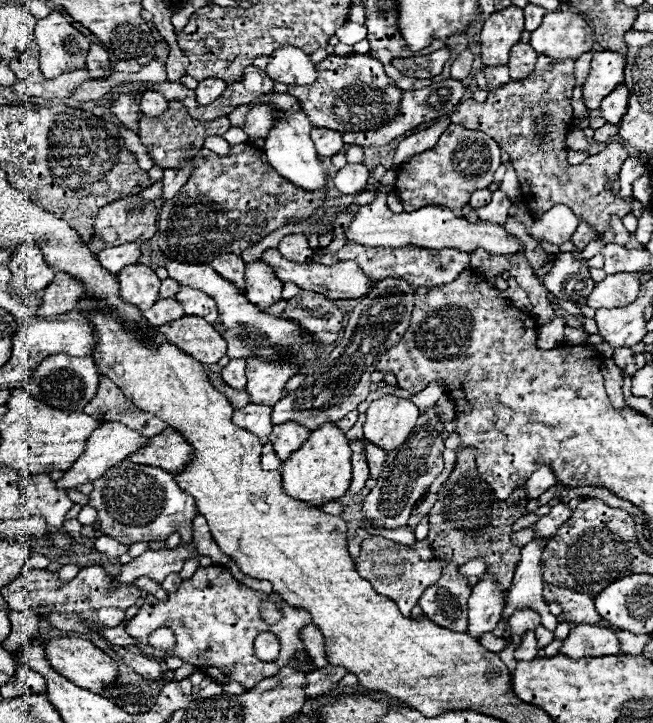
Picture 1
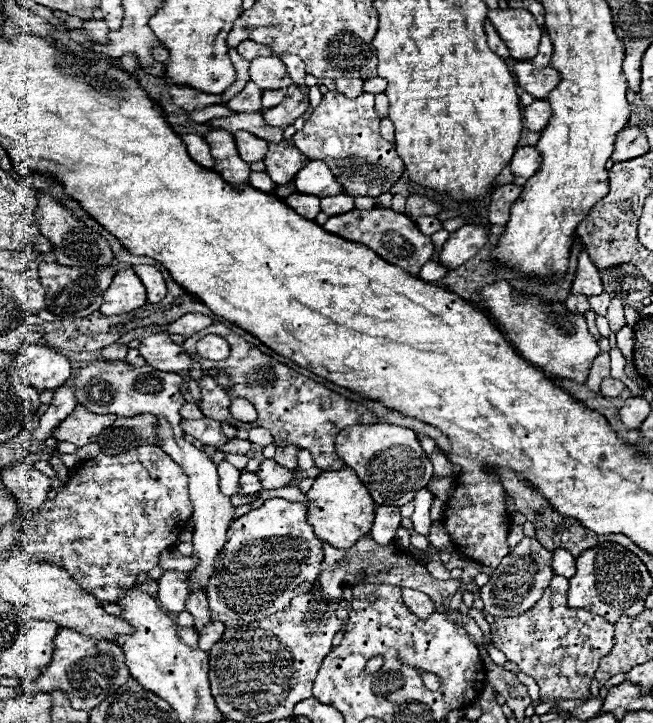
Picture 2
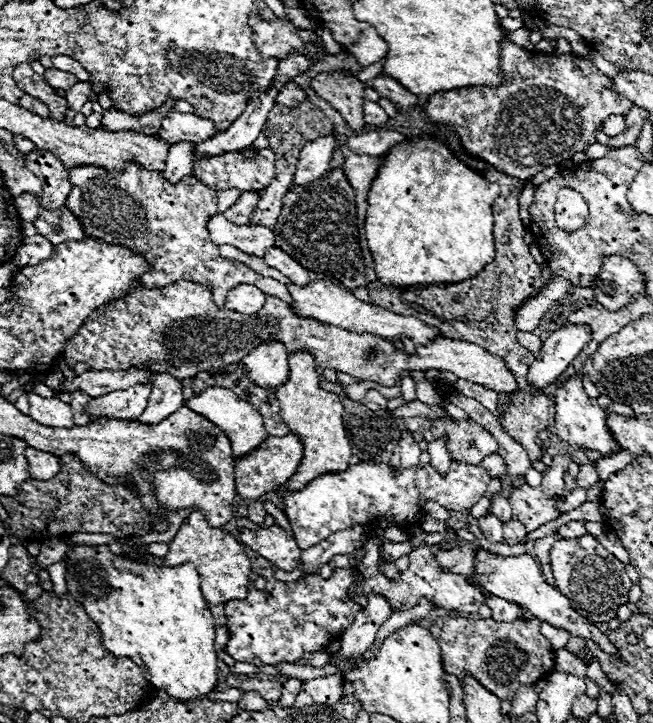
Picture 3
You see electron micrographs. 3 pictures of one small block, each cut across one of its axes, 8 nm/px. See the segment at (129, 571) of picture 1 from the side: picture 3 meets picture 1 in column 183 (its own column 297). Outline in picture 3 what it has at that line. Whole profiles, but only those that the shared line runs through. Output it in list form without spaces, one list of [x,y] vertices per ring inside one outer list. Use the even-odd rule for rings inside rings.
[[[280,526],[248,530],[240,528],[240,540],[252,550],[260,552],[266,560],[284,572],[292,572],[300,564],[300,548],[292,536],[288,536]]]

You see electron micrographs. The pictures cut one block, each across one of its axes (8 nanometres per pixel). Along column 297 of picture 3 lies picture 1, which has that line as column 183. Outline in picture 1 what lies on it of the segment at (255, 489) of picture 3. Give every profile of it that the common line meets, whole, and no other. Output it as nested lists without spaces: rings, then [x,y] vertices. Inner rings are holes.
[[[166,428],[164,432],[154,436],[146,448],[132,454],[128,460],[134,464],[156,466],[172,474],[178,474],[180,470],[186,468],[186,464],[192,462],[192,458],[194,450],[190,442],[186,442],[186,438],[180,432]]]

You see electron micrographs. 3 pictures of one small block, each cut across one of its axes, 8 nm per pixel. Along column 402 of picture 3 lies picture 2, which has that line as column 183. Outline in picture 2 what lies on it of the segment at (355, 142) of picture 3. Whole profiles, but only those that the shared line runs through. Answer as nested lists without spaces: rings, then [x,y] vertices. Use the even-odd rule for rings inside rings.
[[[184,134],[182,140],[188,146],[188,154],[192,156],[192,160],[204,168],[214,168],[214,158],[210,156],[208,144],[204,142],[204,138],[196,136],[196,134]]]

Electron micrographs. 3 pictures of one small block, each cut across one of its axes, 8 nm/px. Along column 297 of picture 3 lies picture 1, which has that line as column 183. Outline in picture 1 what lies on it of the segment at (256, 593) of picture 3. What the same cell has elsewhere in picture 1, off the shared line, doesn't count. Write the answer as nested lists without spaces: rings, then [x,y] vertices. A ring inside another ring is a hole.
[[[224,566],[198,568],[192,578],[180,584],[178,592],[168,596],[166,602],[148,594],[138,614],[132,620],[128,620],[126,632],[132,638],[136,638],[136,646],[146,656],[162,660],[168,656],[178,656],[184,662],[204,670],[218,684],[240,682],[246,690],[250,690],[254,688],[254,684],[258,684],[258,680],[272,678],[278,674],[282,666],[294,662],[294,654],[298,650],[304,650],[304,644],[298,640],[298,632],[312,622],[312,616],[306,610],[282,604],[282,618],[276,624],[268,624],[260,616],[260,606],[266,600],[270,600],[268,594],[240,584]],[[160,626],[172,628],[176,634],[176,646],[172,652],[156,652],[146,642],[148,634]],[[260,632],[272,632],[280,640],[282,650],[274,662],[266,664],[254,656],[252,646],[254,638]]]

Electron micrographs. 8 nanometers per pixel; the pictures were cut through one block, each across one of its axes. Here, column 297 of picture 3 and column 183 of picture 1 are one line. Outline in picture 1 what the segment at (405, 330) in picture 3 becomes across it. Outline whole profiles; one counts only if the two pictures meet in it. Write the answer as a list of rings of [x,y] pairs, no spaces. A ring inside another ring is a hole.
[[[182,286],[178,290],[176,298],[182,302],[186,316],[202,316],[210,324],[214,324],[218,320],[216,302],[206,292],[196,290],[196,288],[190,288],[190,286]]]

